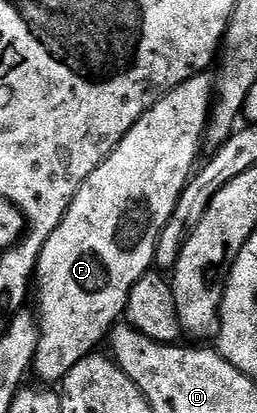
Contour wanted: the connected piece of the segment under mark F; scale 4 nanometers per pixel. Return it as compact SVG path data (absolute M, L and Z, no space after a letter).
M198 72L183 84L179 84L169 91L168 94L158 98L157 103L127 131L121 143L101 161L99 168L95 168L95 172L91 172L91 176L87 176L87 180L81 185L79 192L73 198L73 202L67 208L59 228L55 228L55 232L51 232L51 240L47 240L47 244L43 244L43 252L39 256L39 264L35 275L35 298L37 294L38 306L36 306L36 309L39 311L41 335L39 336L39 348L35 352L32 365L35 374L37 370L38 376L45 381L42 383L60 383L61 379L67 376L67 372L71 372L71 368L75 368L75 364L79 364L79 360L83 360L87 354L94 353L100 347L97 345L104 338L106 341L107 335L112 331L113 327L122 321L125 305L131 296L131 288L135 288L135 280L139 280L139 276L146 274L154 265L153 257L155 256L155 248L157 247L159 236L163 232L167 220L171 220L171 212L175 212L175 204L179 204L179 196L198 165L197 153L200 152L201 146L203 147L205 142L205 128L209 125L211 103L215 97L214 79L212 77L208 78L207 75L208 73Z

